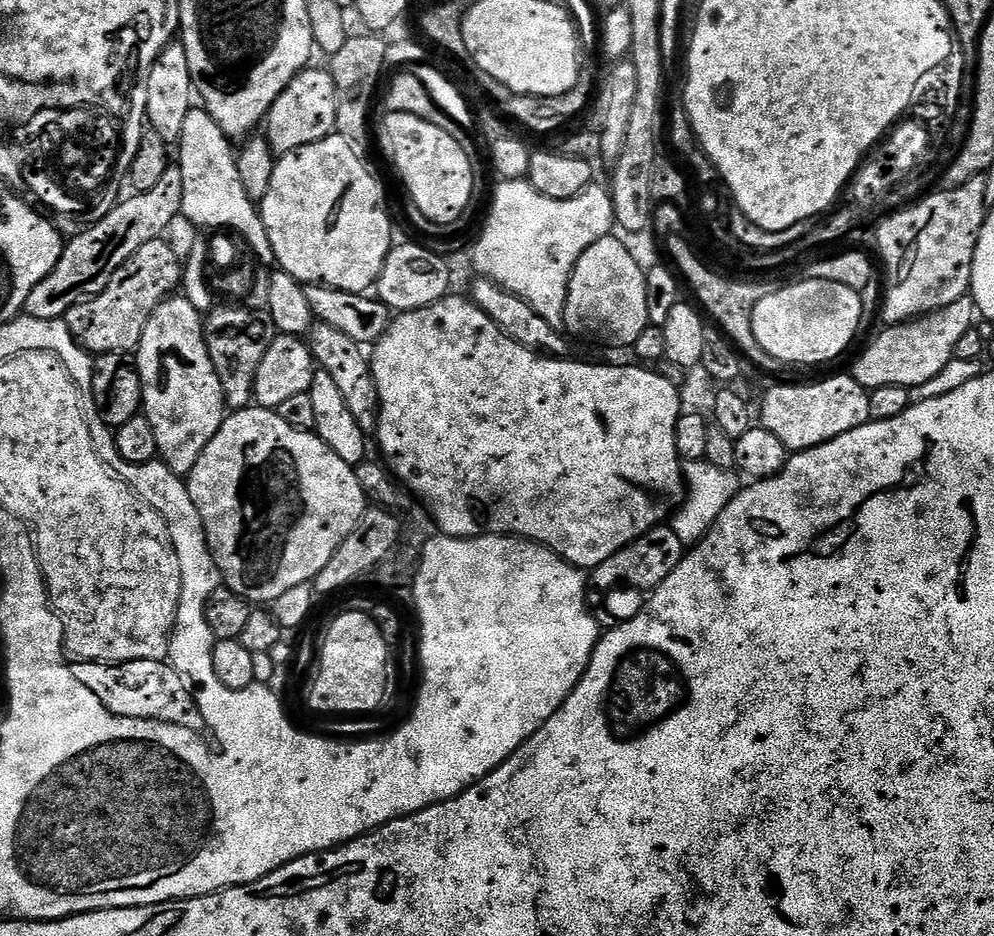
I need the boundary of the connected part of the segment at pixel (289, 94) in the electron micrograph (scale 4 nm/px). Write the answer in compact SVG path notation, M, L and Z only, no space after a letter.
M309 66L295 76L268 112L266 139L277 157L290 154L302 146L310 146L336 132L340 97L336 94L331 71L324 69L323 72L316 67Z

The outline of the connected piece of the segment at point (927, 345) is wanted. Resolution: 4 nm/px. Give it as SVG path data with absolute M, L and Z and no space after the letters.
M971 295L961 298L950 306L937 312L929 312L926 316L918 316L907 324L894 324L885 327L884 333L861 354L856 365L850 368L851 375L863 388L873 389L882 386L902 386L913 388L934 374L942 371L954 358L954 346L958 346L962 334L974 326L972 319L977 319L976 302Z

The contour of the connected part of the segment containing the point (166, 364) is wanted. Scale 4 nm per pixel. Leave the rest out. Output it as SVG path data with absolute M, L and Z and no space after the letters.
M183 294L173 295L156 307L146 330L140 339L140 346L134 359L144 391L143 415L147 416L150 426L154 426L154 438L158 438L158 456L173 474L187 478L192 473L202 450L218 434L226 415L222 382L212 366L208 343L204 340L202 314Z

